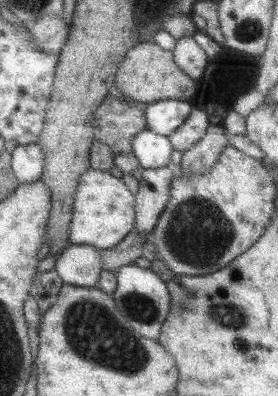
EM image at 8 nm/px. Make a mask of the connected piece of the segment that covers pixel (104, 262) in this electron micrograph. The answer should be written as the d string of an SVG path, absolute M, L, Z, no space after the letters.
M132 228L118 244L106 250L99 250L101 267L107 271L115 272L118 267L136 264L136 258L142 256L142 244L147 236L136 234L136 228Z

